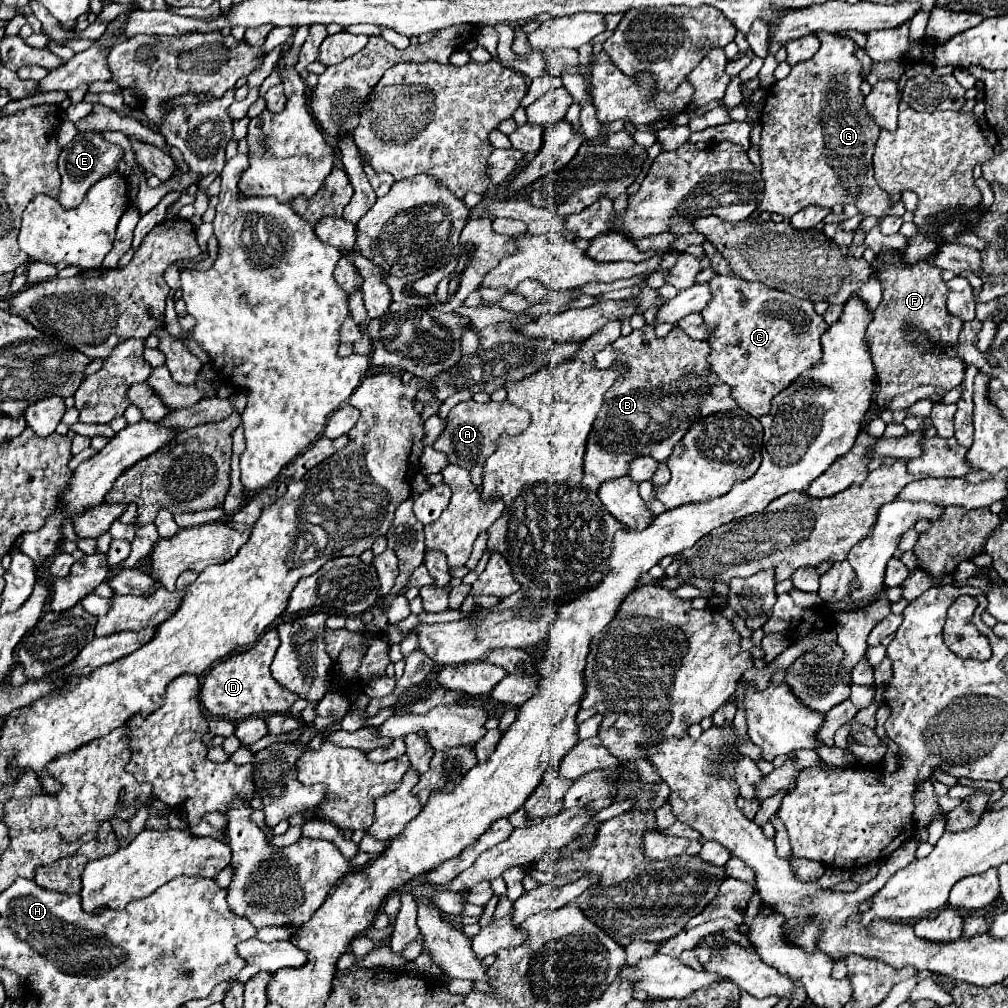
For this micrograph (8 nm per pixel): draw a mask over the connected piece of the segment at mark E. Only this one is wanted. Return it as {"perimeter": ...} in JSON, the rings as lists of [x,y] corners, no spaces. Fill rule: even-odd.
{"perimeter":[[[81,131],[73,137],[73,141],[69,141],[63,149],[61,149],[61,155],[59,155],[59,173],[61,173],[61,195],[59,195],[59,203],[69,209],[69,207],[77,207],[87,191],[95,185],[95,181],[101,181],[103,177],[111,175],[111,173],[117,173],[117,165],[123,157],[123,149],[119,145],[113,145],[109,143],[107,139],[103,139],[101,133],[97,131]]]}

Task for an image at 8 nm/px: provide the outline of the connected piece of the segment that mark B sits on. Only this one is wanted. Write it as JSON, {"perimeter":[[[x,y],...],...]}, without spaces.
{"perimeter":[[[644,325],[634,329],[627,336],[620,336],[614,343],[615,349],[621,349],[623,355],[619,361],[629,365],[629,371],[617,379],[617,383],[605,393],[603,407],[593,423],[593,429],[587,439],[585,463],[583,463],[583,485],[597,493],[599,485],[607,479],[623,477],[629,471],[629,463],[637,457],[653,457],[657,461],[667,461],[673,447],[681,441],[683,433],[691,429],[693,423],[701,421],[707,415],[735,409],[737,403],[731,397],[731,389],[717,379],[717,373],[709,371],[709,341],[695,341],[683,329],[675,327],[665,338],[657,338],[653,325]]]}

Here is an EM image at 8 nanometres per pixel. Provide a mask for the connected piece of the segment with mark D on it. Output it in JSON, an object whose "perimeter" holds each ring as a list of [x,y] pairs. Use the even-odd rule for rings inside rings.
{"perimeter":[[[275,629],[265,631],[257,643],[253,643],[249,649],[233,653],[231,657],[215,663],[201,685],[201,705],[213,715],[223,719],[243,719],[249,715],[267,715],[267,713],[289,713],[291,705],[297,701],[297,693],[289,693],[283,685],[279,685],[269,665],[273,661],[273,655],[279,647],[279,637]]]}

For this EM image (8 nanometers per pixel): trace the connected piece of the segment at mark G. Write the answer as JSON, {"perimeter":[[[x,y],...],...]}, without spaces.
{"perimeter":[[[817,33],[817,37],[821,41],[821,49],[809,61],[797,63],[791,73],[777,81],[767,93],[761,113],[761,175],[765,191],[757,211],[779,213],[785,219],[791,219],[809,205],[821,205],[827,209],[835,205],[855,205],[861,215],[883,221],[891,209],[891,199],[873,179],[871,159],[875,141],[879,139],[879,127],[863,107],[863,95],[859,91],[863,77],[859,73],[861,63],[853,55],[855,43],[853,39],[839,37],[835,33]]]}

